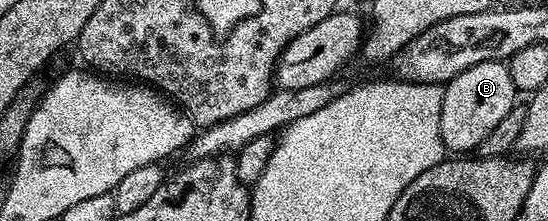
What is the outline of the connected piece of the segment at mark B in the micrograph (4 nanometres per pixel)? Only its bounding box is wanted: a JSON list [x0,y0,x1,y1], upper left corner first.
[439,60,519,154]

